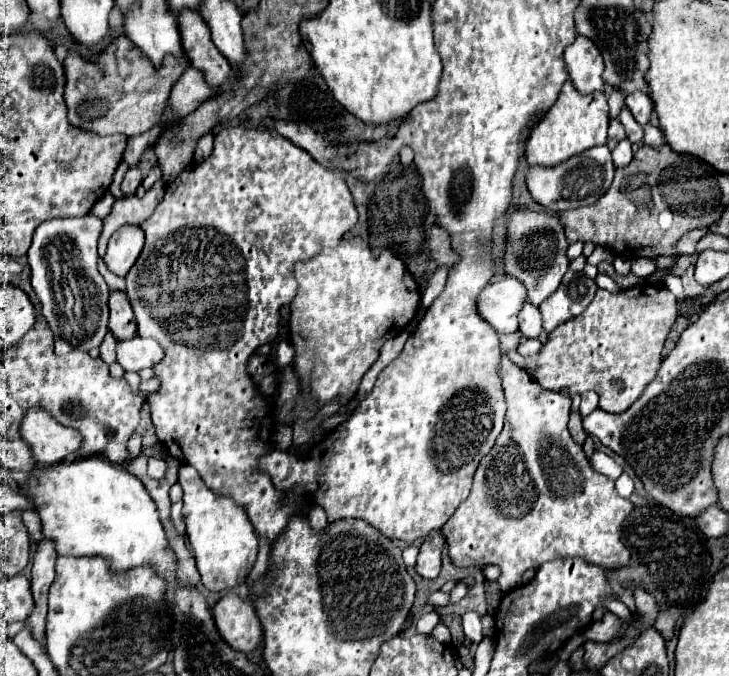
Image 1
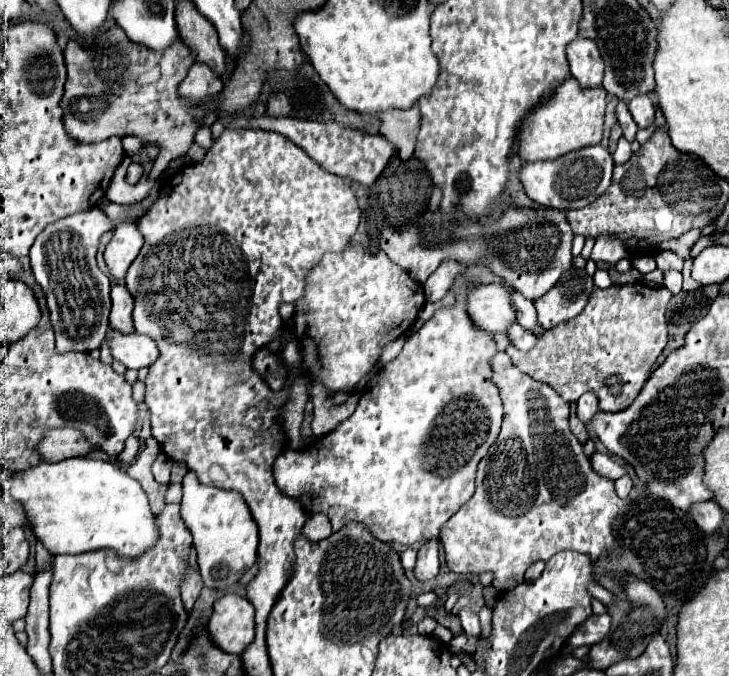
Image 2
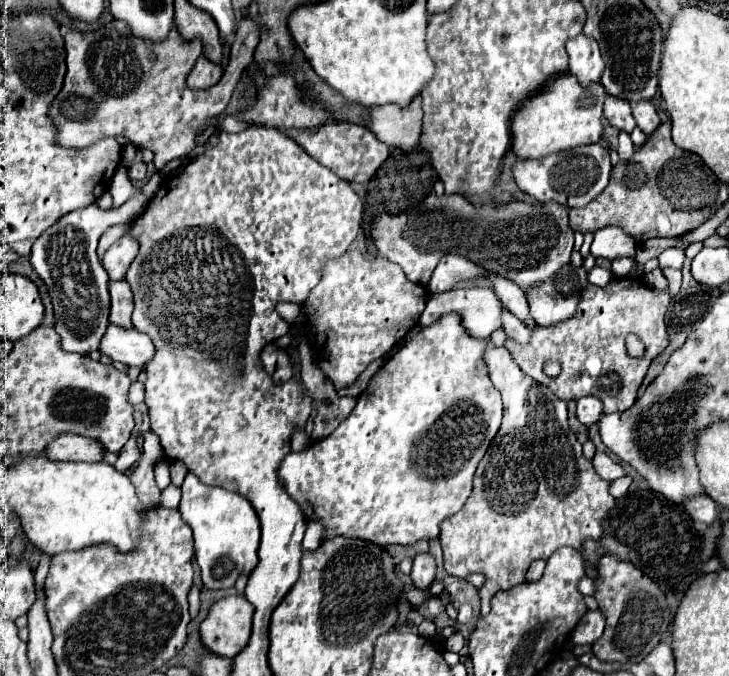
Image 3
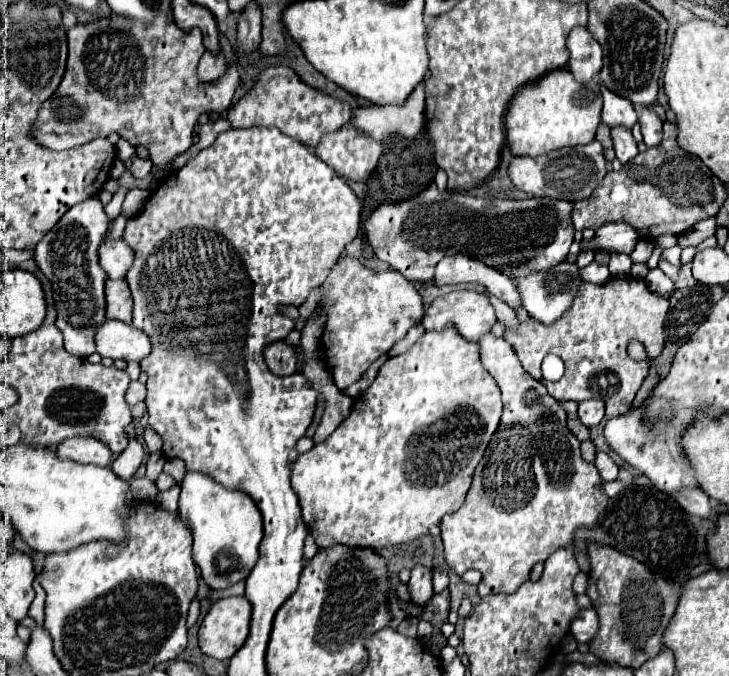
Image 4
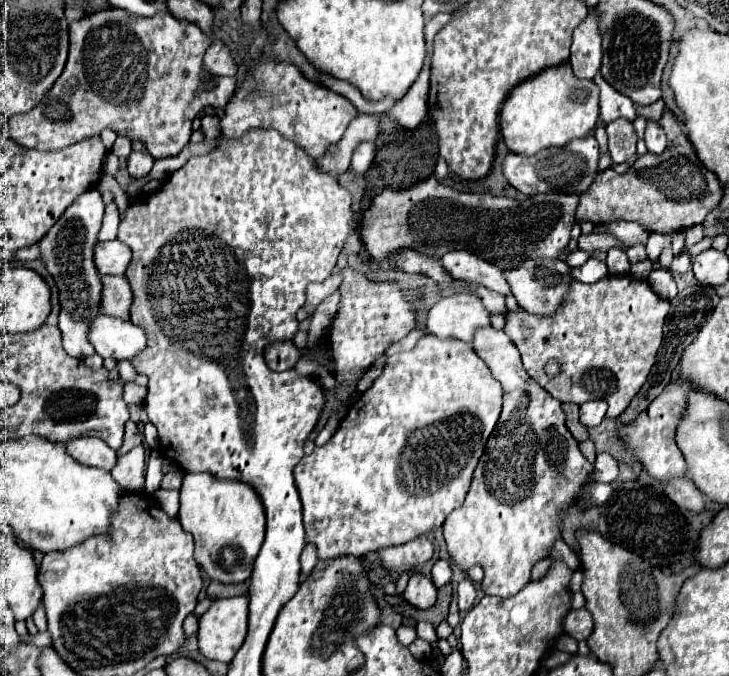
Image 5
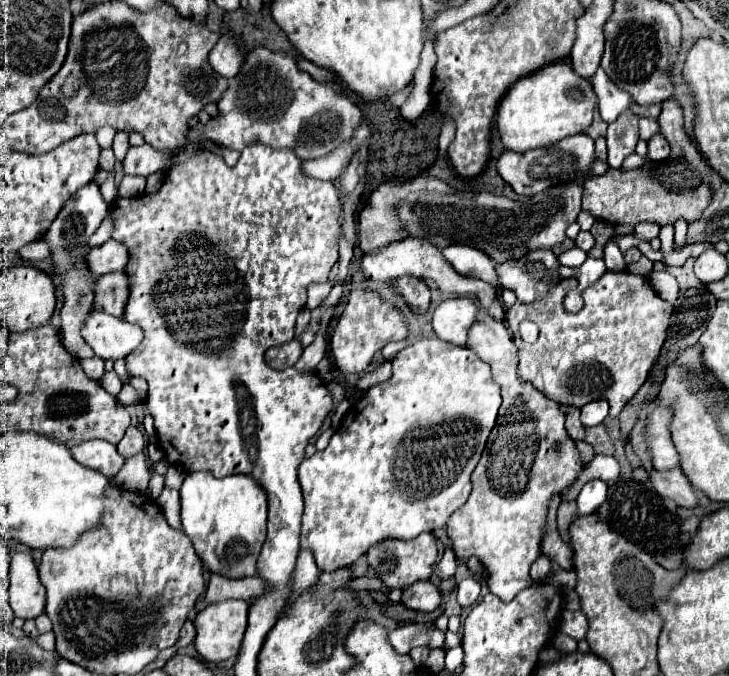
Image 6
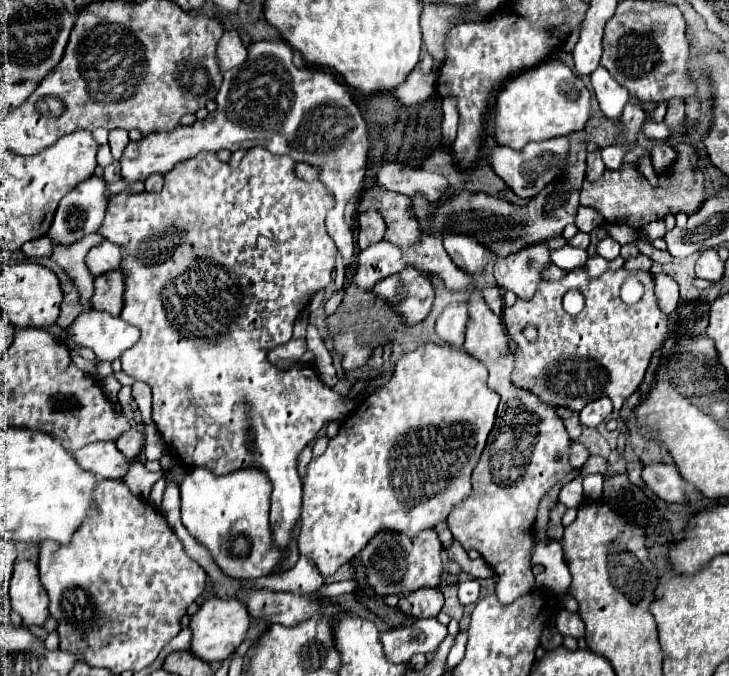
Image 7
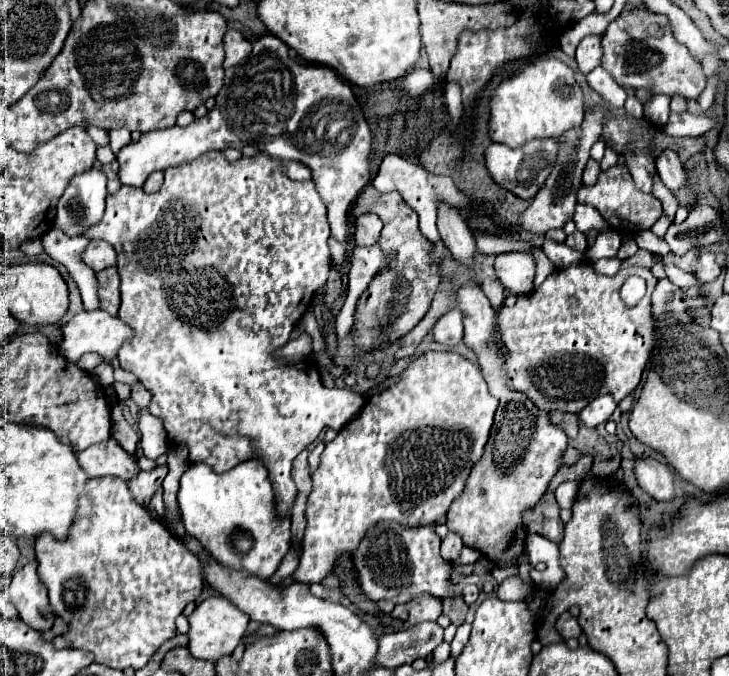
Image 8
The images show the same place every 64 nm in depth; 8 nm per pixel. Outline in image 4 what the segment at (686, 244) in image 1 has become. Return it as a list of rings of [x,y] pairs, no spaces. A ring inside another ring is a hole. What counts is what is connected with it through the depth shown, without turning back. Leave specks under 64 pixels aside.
[[[640,240],[634,248],[634,252],[630,254],[632,262],[648,262],[648,258],[654,252],[654,242],[652,240]]]

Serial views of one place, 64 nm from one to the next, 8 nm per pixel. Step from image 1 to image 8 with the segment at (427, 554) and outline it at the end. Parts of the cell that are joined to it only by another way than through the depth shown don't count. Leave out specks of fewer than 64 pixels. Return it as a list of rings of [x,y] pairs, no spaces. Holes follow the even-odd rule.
[[[422,594],[420,598],[414,598],[412,602],[398,604],[392,610],[394,618],[402,618],[402,621],[410,622],[410,624],[418,624],[424,620],[438,620],[440,614],[442,614],[442,600],[430,598],[430,594]]]

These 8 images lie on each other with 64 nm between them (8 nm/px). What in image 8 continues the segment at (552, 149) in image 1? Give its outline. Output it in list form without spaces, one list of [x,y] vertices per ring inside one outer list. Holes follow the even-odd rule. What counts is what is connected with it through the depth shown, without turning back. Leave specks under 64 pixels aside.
[[[536,58],[520,72],[506,78],[490,100],[490,138],[506,146],[522,146],[528,140],[560,138],[566,130],[584,122],[584,92],[572,68],[556,58]]]

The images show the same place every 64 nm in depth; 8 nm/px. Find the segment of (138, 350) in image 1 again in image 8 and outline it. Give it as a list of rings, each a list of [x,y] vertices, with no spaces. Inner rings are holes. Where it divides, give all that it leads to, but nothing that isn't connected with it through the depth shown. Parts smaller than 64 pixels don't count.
[[[84,310],[76,314],[66,326],[62,326],[62,334],[62,354],[70,362],[80,360],[84,352],[96,352],[106,362],[110,362],[116,358],[120,344],[132,338],[134,330],[104,310]]]

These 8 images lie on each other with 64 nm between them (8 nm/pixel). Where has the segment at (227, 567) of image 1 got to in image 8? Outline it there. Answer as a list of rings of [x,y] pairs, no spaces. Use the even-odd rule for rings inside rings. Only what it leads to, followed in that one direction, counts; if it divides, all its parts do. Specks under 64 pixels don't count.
[[[258,460],[238,464],[236,468],[216,474],[206,464],[192,464],[184,476],[180,478],[180,490],[178,490],[178,504],[182,514],[182,524],[188,534],[198,538],[202,546],[222,564],[234,570],[244,570],[250,576],[258,576],[262,580],[268,580],[284,554],[290,548],[290,522],[280,520],[274,514],[274,492],[268,480],[268,472],[264,470],[264,464]]]

